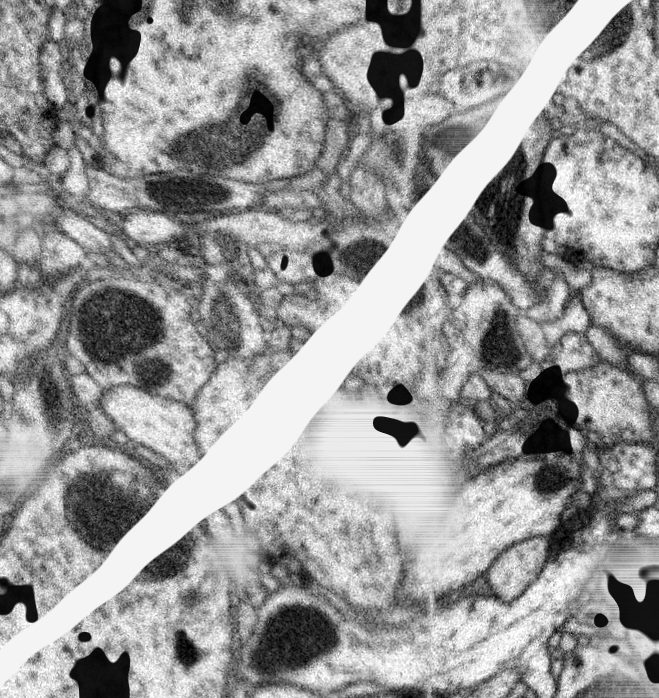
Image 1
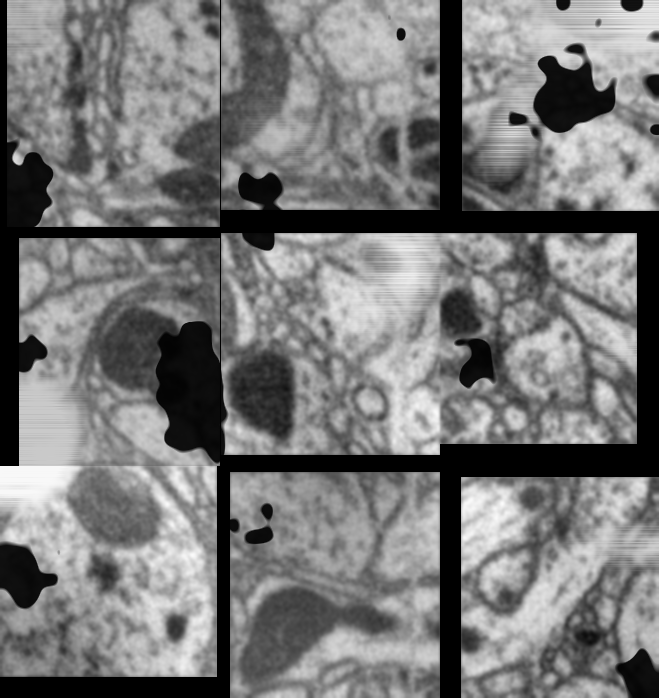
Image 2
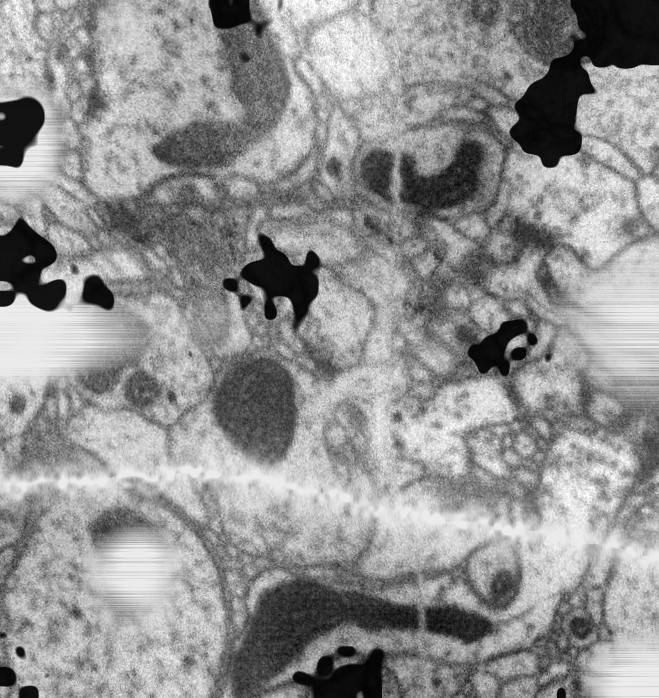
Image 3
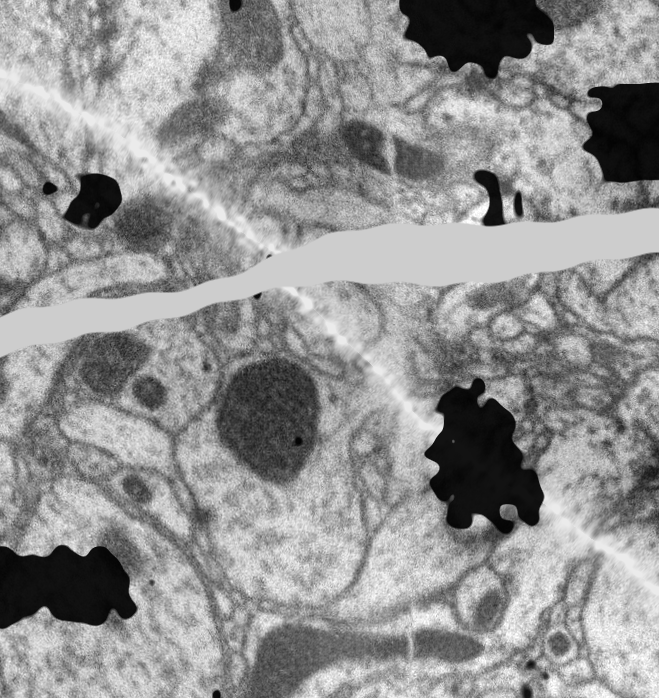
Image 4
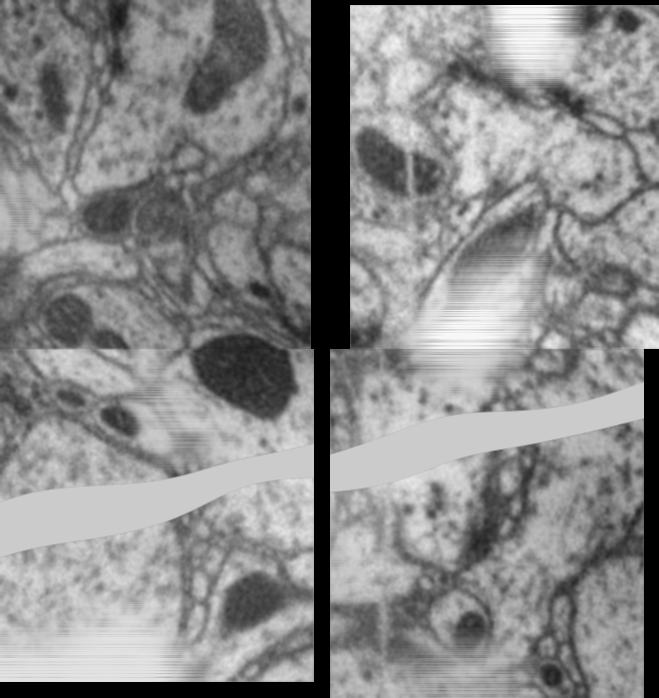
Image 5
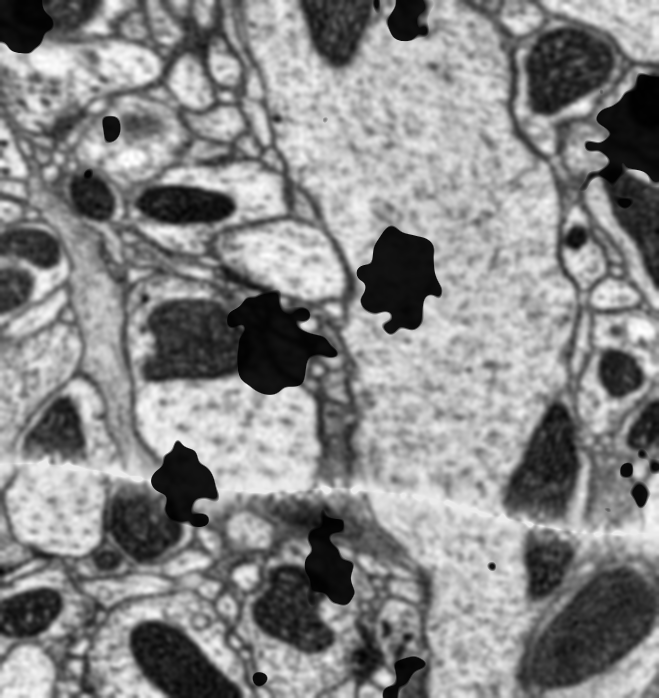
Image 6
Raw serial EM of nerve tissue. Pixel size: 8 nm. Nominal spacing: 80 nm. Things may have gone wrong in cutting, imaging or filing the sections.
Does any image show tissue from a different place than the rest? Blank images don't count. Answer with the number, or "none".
6

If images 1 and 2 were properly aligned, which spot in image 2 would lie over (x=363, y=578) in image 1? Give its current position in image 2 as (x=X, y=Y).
(x=347, y=559)

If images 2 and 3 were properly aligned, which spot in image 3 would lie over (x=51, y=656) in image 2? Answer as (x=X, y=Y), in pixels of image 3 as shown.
(x=73, y=687)

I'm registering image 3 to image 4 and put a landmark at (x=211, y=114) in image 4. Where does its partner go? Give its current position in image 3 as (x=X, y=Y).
(x=212, y=148)

